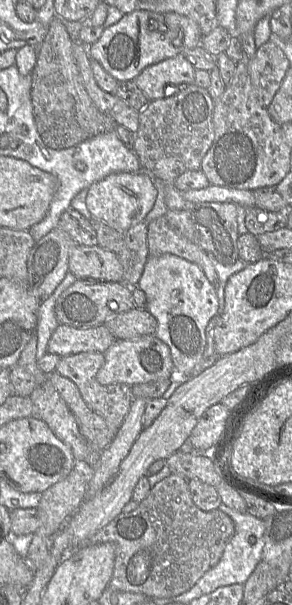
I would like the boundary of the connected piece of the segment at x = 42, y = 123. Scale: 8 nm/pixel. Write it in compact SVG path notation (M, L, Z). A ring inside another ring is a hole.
M55 16L38 48L31 73L33 115L41 141L49 149L64 150L97 135L115 131L115 120L99 110L89 97L73 55L73 39L63 20Z

